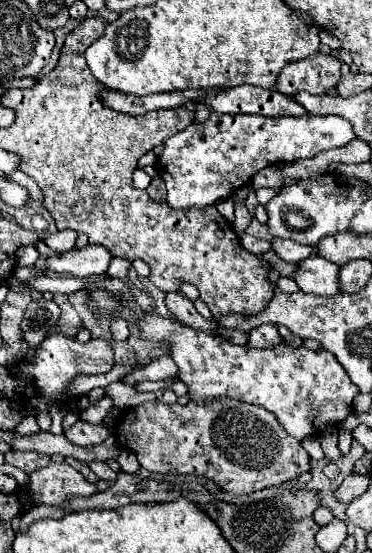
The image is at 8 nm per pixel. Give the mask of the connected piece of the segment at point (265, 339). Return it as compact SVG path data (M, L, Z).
M261 324L261 326L251 330L247 348L275 348L281 342L283 340L281 340L281 336L273 324Z

